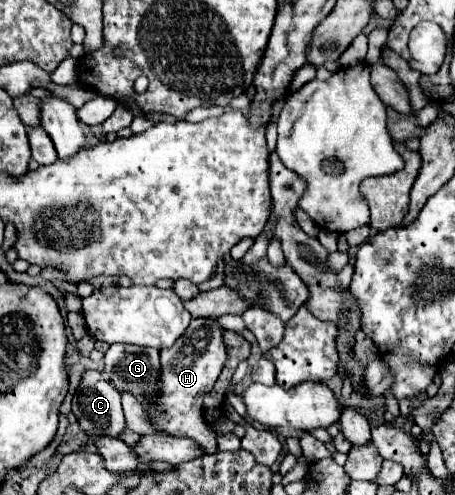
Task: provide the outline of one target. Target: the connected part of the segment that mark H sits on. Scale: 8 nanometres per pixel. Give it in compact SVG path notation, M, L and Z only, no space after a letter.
M193 319L185 335L171 347L161 351L161 397L149 407L153 427L177 437L191 437L207 453L217 449L217 433L203 419L203 397L213 389L223 363L227 359L227 347L223 343L223 327L217 319Z

